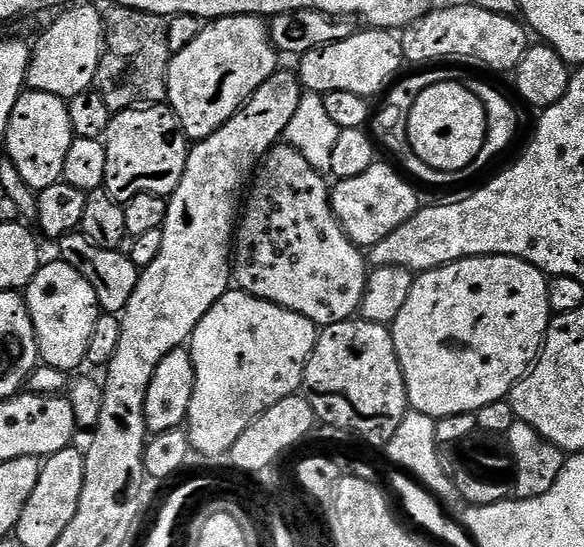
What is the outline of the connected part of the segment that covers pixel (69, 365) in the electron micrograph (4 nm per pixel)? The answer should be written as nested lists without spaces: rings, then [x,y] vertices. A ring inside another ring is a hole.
[[[54,259],[50,265],[49,262],[42,264],[23,296],[35,327],[40,360],[66,371],[83,365],[87,343],[91,343],[91,331],[95,331],[99,316],[97,296],[91,283],[87,283],[87,279],[83,279],[83,275],[79,275],[79,271],[75,271],[75,267],[66,261]]]

